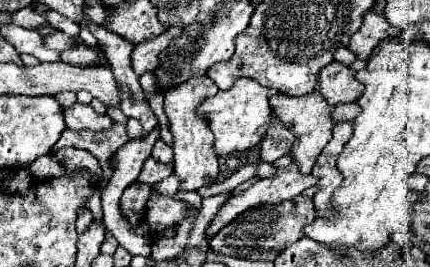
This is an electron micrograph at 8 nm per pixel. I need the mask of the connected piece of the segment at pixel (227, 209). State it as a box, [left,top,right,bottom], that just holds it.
[208,163,318,235]

